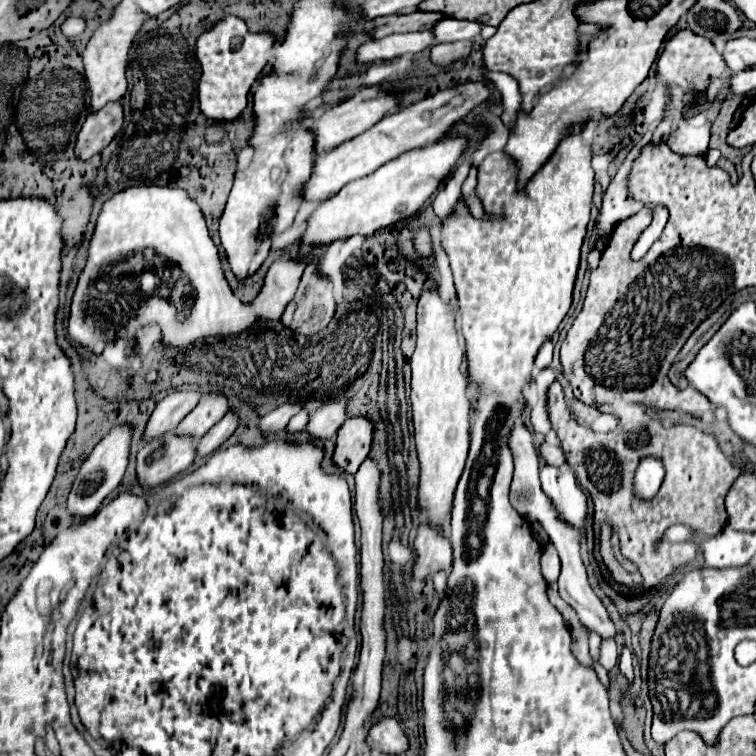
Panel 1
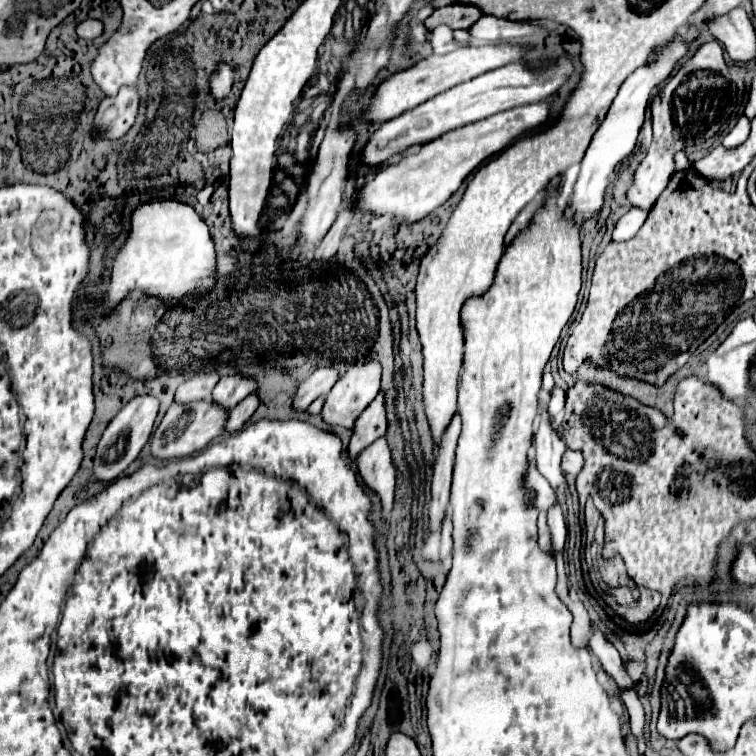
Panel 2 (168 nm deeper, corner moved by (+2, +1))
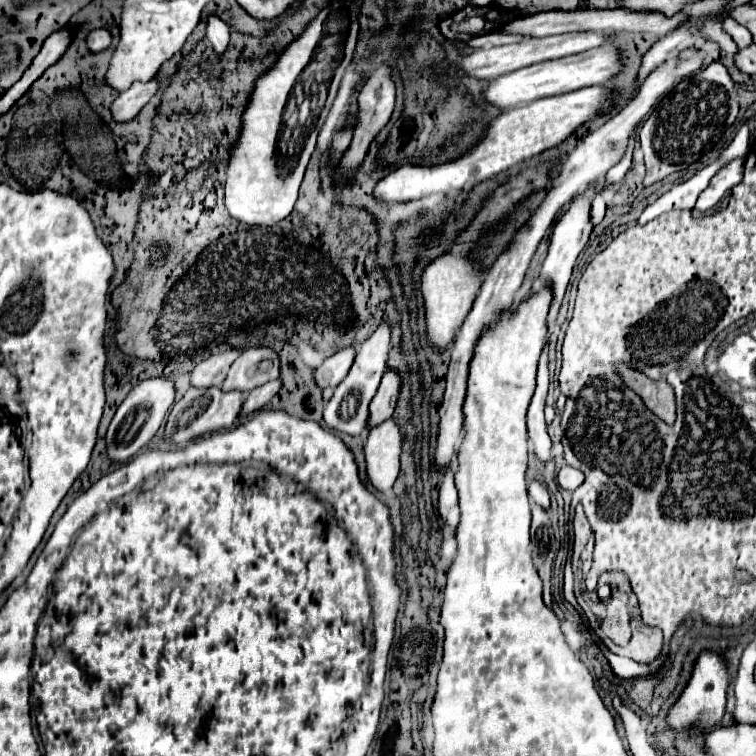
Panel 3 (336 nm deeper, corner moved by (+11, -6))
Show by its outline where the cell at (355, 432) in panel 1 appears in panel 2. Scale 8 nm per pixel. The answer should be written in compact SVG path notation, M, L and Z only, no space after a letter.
M378 394L354 422L354 430L346 448L348 458L356 460L364 448L368 448L384 434L386 434L386 412L384 412L382 394Z

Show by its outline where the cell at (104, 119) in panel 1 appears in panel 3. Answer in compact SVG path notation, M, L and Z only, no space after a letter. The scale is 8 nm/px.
M153 77L147 83L133 83L127 91L123 91L111 105L111 113L115 121L129 121L133 119L149 99L159 91L159 81Z

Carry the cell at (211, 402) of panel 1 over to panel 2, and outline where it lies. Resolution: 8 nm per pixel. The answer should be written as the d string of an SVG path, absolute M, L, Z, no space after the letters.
M224 376L212 390L212 402L224 410L232 410L242 398L254 392L254 382L244 380L242 376Z

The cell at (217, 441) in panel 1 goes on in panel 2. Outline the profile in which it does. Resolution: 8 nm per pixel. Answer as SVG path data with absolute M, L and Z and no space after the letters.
M250 394L250 396L244 398L242 402L238 402L238 404L230 410L230 414L228 414L228 418L226 418L224 432L228 432L228 434L238 432L238 430L250 420L250 416L252 416L254 410L256 410L256 406L258 406L258 396L254 396L254 394Z

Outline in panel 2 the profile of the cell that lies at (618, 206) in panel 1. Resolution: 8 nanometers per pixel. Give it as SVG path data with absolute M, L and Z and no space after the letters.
M716 40L702 44L654 96L650 110L654 140L644 160L638 164L632 186L626 192L628 202L642 210L650 210L650 206L656 202L658 194L666 188L670 176L674 174L674 152L690 146L690 142L706 140L722 132L726 128L724 120L728 120L736 110L734 86L728 76L728 66L720 44Z

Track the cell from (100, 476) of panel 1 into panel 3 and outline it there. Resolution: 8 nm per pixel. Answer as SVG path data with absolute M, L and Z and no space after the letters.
M167 375L149 377L149 379L141 381L135 389L131 389L127 399L119 405L119 409L109 425L107 437L105 437L109 459L125 463L129 457L139 453L141 447L145 447L153 439L157 429L165 421L167 413L171 411L173 403L175 403L175 383Z

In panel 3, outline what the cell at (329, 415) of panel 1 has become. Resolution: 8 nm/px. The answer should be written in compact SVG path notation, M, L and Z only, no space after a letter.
M381 323L375 333L359 347L355 363L349 371L349 375L337 385L335 395L331 397L331 401L325 405L325 423L335 429L335 431L343 431L349 435L365 435L367 433L367 421L369 421L369 403L377 393L377 387L381 383L383 371L387 367L387 357L391 351L391 325L389 323Z

